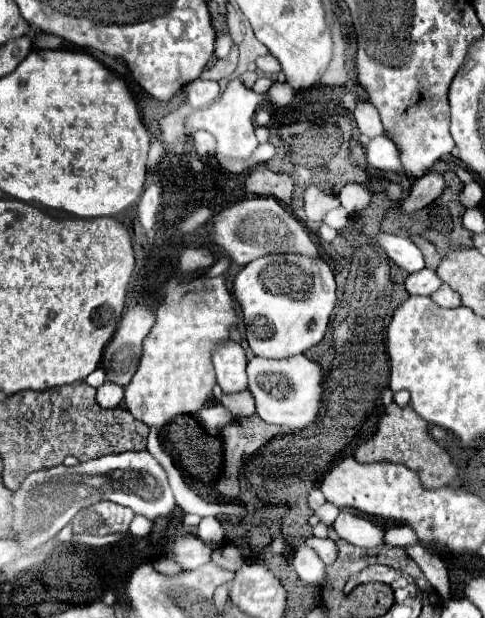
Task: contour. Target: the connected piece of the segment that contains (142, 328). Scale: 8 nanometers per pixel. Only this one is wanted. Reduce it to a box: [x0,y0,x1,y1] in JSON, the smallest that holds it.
[101,303,153,385]

